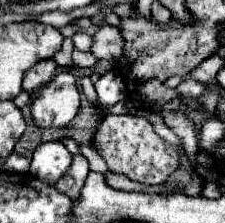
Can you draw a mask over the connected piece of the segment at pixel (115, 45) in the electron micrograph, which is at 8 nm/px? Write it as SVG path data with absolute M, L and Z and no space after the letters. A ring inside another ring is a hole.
M101 25L93 35L91 53L97 59L107 59L107 61L117 63L119 57L123 55L123 37L119 29L111 25Z

